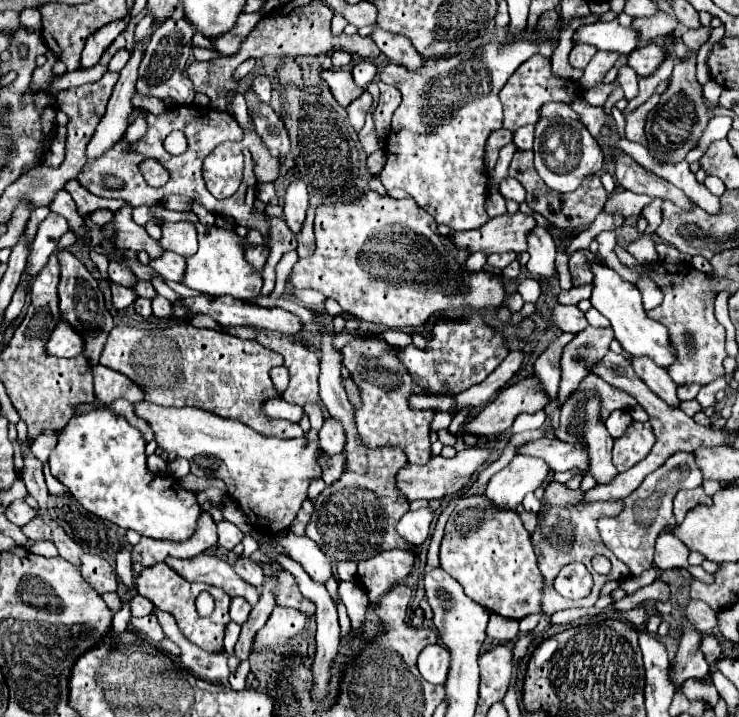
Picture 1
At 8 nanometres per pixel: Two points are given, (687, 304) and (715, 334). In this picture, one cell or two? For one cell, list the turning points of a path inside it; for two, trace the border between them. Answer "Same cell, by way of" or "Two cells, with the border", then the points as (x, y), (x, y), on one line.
Same cell, by way of (697, 320)

